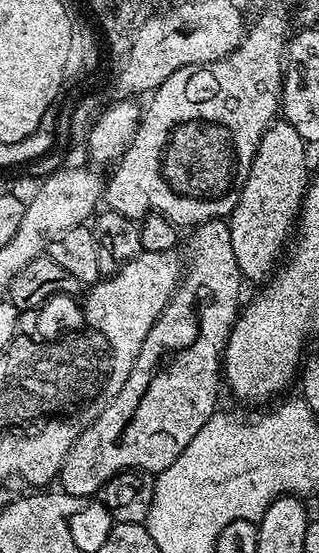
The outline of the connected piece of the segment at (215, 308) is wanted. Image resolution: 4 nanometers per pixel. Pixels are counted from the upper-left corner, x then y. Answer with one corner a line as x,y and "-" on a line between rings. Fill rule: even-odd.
225,221
201,222
200,225
193,227
189,234
190,239
186,242
186,250
190,253
190,262
188,258
184,266
184,273
178,285
174,288
174,295
171,296
168,304
160,312
160,316
152,324
152,328
140,348
140,352
132,364
132,372
128,372
128,380
124,380
124,388
120,388
120,392
116,392
116,396
104,408
104,412
100,412
100,416
96,416
96,420
92,420
92,424
78,437
76,444
72,444
72,448
64,460
60,483
62,482
61,489
67,494
83,500
89,499
89,494
97,495
101,491
102,485
112,476
119,474
121,470
145,470
147,472
167,470
176,460
176,456
180,456
180,452
184,452
184,448
188,448
189,442
192,441
192,436
196,436
196,432
200,432
200,428
204,428
204,424
216,413
217,406
214,405
218,402
218,382
220,386
220,375
224,370
226,341
229,340
234,321
240,313
240,303
243,301
242,285
244,285
244,279
240,272
240,264
236,264
236,252
232,252
230,227

